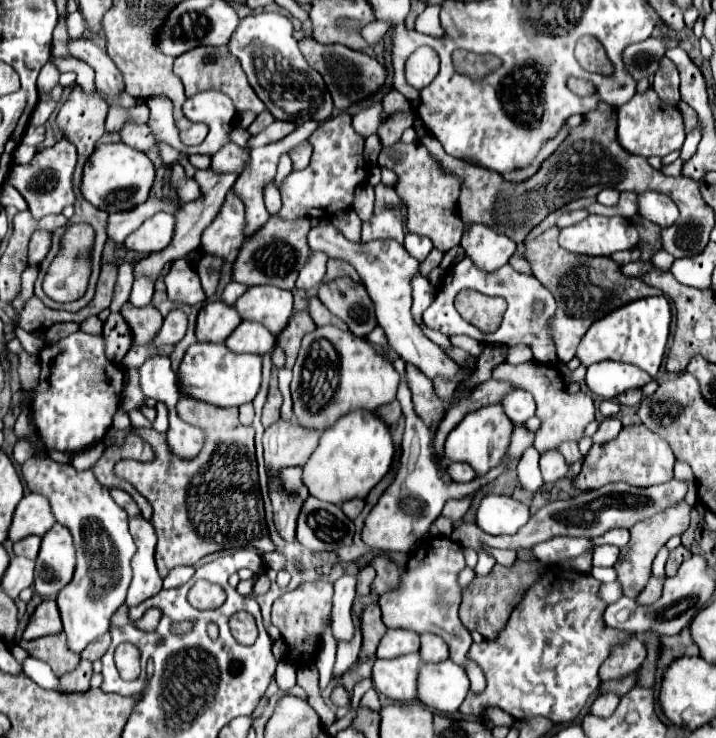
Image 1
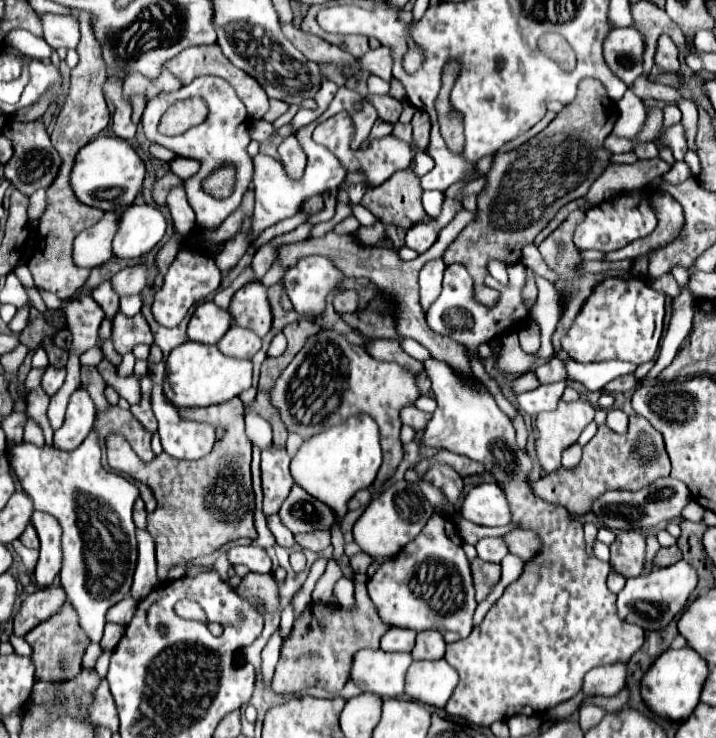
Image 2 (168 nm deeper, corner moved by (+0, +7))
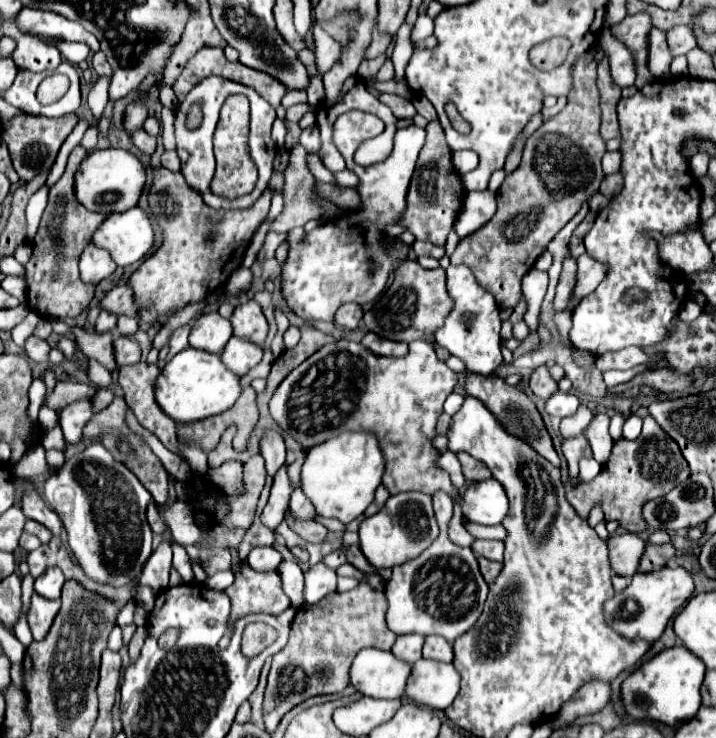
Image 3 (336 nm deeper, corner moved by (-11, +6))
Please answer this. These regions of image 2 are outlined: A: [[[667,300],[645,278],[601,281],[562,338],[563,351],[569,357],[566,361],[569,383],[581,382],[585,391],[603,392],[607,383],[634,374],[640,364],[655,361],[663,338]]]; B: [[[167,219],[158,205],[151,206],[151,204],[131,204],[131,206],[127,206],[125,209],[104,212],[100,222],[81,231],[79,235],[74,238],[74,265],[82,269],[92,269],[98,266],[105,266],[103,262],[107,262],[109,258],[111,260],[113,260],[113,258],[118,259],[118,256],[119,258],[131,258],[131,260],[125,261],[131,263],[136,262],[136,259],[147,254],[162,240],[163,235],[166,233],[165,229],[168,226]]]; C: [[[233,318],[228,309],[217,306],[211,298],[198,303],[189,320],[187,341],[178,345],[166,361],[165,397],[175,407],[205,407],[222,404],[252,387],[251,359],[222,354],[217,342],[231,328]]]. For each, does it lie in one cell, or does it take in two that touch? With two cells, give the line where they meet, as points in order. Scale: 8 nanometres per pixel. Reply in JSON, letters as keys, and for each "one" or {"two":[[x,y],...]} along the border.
{"A":{"two":[[569,358],[582,362],[620,359],[633,361],[637,365]]},"B":{"two":[[122,209],[117,223],[117,230],[113,235],[111,243],[114,257]]},"C":{"two":[[188,339],[213,343],[215,345]]}}

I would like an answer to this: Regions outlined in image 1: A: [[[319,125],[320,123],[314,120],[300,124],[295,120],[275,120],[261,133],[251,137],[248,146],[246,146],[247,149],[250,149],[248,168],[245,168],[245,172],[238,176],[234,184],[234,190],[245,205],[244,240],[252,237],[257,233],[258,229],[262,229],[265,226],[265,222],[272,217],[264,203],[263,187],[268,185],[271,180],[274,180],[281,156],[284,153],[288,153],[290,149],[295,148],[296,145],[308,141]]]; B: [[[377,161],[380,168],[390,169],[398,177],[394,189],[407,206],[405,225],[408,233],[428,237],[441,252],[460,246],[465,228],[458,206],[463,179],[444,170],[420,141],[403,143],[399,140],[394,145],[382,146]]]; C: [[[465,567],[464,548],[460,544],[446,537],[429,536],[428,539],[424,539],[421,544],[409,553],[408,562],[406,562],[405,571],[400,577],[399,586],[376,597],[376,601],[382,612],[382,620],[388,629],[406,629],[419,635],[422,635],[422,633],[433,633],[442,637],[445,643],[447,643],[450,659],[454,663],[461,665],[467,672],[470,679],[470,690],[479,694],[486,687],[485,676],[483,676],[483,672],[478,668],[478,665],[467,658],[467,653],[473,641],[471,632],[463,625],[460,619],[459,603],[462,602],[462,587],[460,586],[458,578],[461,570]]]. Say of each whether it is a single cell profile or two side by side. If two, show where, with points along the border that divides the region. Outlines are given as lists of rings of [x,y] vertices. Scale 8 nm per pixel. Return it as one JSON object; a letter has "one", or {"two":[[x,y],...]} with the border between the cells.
{"A":{"two":[[297,123],[295,129],[282,138],[250,150]]},"B":"one","C":"one"}

